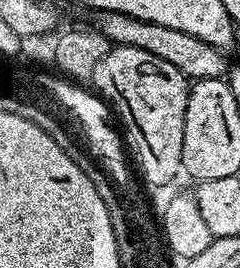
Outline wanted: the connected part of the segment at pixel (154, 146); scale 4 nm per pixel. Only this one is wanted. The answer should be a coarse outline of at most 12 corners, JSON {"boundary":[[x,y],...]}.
{"boundary":[[113,46],[91,77],[149,184],[182,171],[190,81]]}

